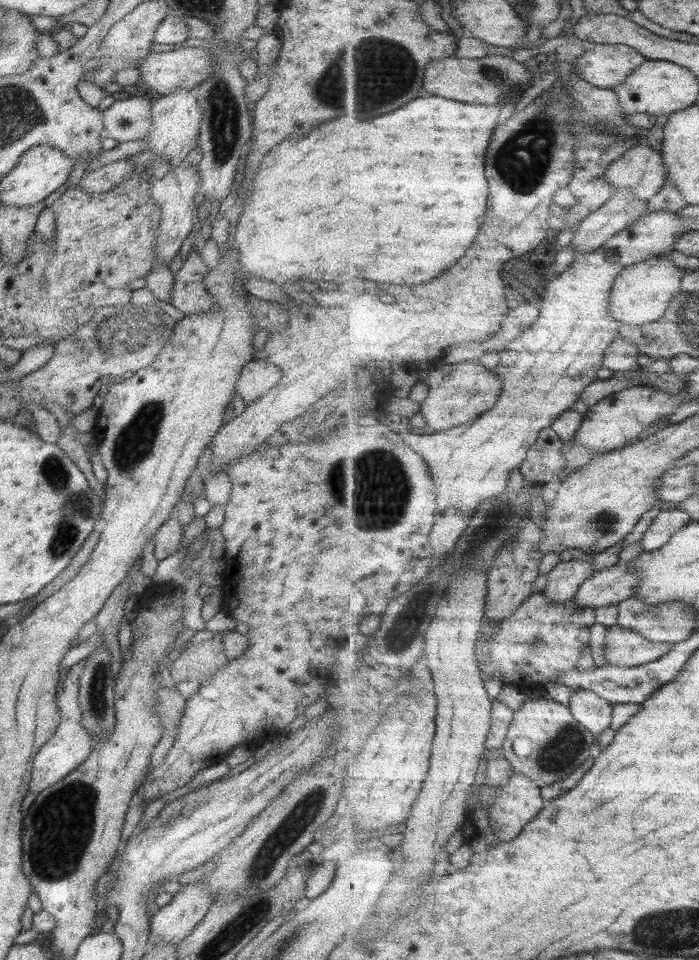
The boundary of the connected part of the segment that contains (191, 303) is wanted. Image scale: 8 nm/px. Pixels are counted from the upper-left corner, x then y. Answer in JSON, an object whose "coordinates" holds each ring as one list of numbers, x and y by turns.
{"coordinates":[[196,250,189,252,180,270,175,272,172,292,169,294,172,306,186,315,207,313,220,309,215,298,208,294,203,283,204,275,209,271]]}

